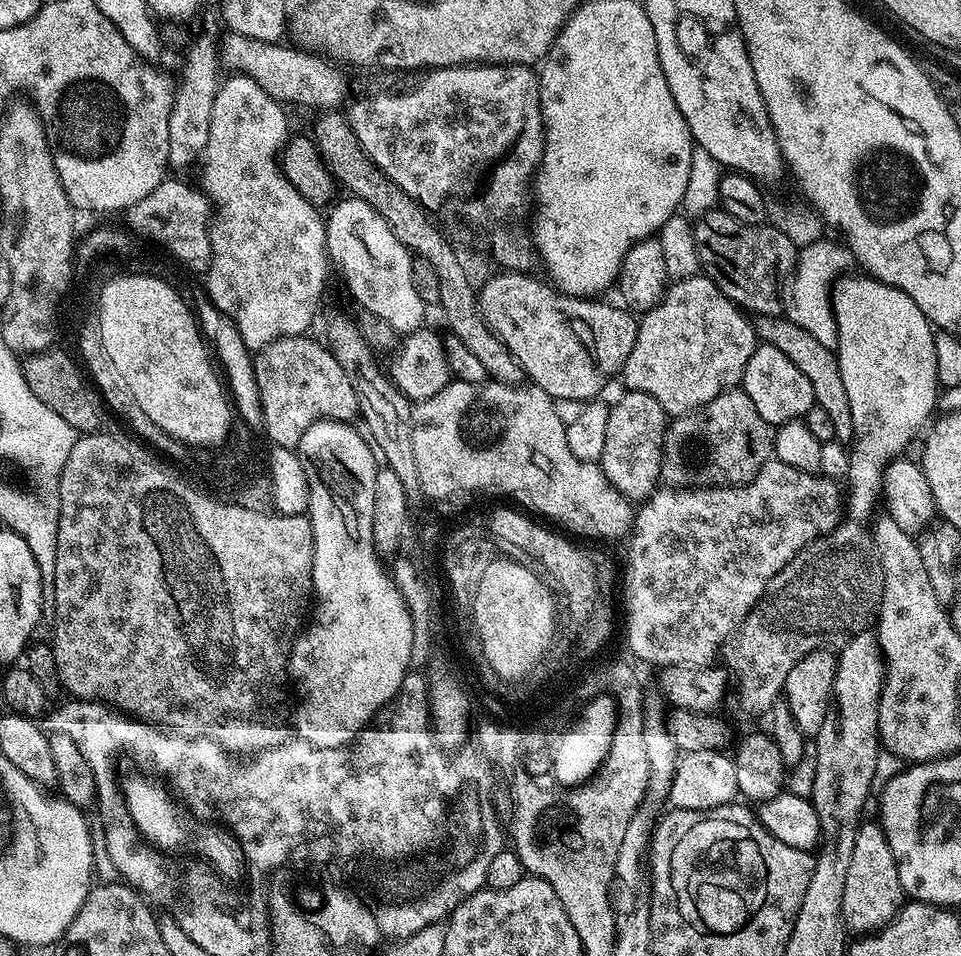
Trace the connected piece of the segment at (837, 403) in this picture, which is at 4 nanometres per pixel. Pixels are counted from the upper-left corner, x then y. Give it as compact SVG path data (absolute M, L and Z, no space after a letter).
M756 316L754 320L756 335L763 343L774 346L810 378L810 386L814 386L815 407L826 410L834 422L834 434L841 442L852 440L854 422L850 418L850 398L846 398L846 385L842 383L842 370L836 361L836 354L833 349L822 346L822 342L817 342L811 334L806 334L794 322L780 316Z

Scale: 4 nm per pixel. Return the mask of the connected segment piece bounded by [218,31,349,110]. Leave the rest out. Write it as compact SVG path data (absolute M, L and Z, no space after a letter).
M229 31L227 35L228 37L221 39L218 44L223 67L232 68L228 70L241 76L254 78L254 82L258 82L258 86L262 86L262 90L266 90L270 98L288 104L292 101L305 104L308 108L324 108L320 110L339 109L340 103L349 99L347 78L338 69L331 68L336 66L325 62L319 55L296 46L287 48L287 43L284 42L258 42L234 31Z

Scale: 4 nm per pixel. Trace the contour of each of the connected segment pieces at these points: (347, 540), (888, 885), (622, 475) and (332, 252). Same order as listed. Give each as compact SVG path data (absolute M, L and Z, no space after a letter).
M319 420L309 426L306 434L302 434L298 445L300 465L304 467L304 473L308 479L308 511L306 515L312 527L312 537L314 538L312 591L314 593L314 612L316 608L316 617L313 620L311 617L303 631L293 639L292 650L288 653L288 676L291 683L293 680L296 683L297 690L300 691L300 701L294 704L295 735L303 740L304 743L314 745L315 748L342 748L345 744L352 743L356 735L363 728L369 727L376 717L384 711L384 707L395 698L402 686L402 682L407 678L410 669L413 667L411 646L413 645L414 623L411 622L410 610L407 608L406 602L403 601L402 594L396 589L389 569L386 567L380 553L377 552L376 543L374 543L374 478L378 471L378 456L374 451L373 445L362 435L361 429L352 427L356 426L343 420Z
M861 823L856 831L854 854L850 858L850 871L846 874L846 891L842 893L844 927L852 934L871 934L880 931L896 919L906 893L900 881L900 866L890 850L879 823Z
M625 391L624 397L609 407L606 418L606 440L602 442L600 468L619 492L633 502L643 502L656 491L661 483L660 467L664 449L664 432L670 423L669 417L650 398L650 394Z
M347 198L348 200L337 199L331 205L327 213L324 229L326 230L326 242L328 243L328 259L333 265L340 267L340 272L344 275L344 280L348 283L348 292L360 303L359 307L370 314L378 314L382 322L387 322L394 326L398 334L407 334L416 331L425 323L424 311L426 305L424 300L414 290L412 281L412 257L413 253L398 238L394 238L394 230L386 226L386 218L374 210L364 200Z

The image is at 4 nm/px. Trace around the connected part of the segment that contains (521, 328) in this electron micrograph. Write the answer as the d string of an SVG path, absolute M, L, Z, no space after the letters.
M511 270L497 271L497 276L492 276L484 285L478 288L478 311L480 317L486 322L488 329L495 334L498 339L506 346L506 350L516 359L523 370L525 377L531 383L538 385L542 390L546 390L546 394L551 396L553 400L582 400L591 401L593 398L601 395L600 391L607 386L612 380L612 375L619 373L623 369L626 358L630 354L630 350L634 350L634 342L636 341L637 317L633 315L629 309L623 306L615 308L612 304L603 304L600 298L585 298L582 296L567 296L564 292L557 290L551 283L539 280L538 277L532 276L528 272L513 272Z

